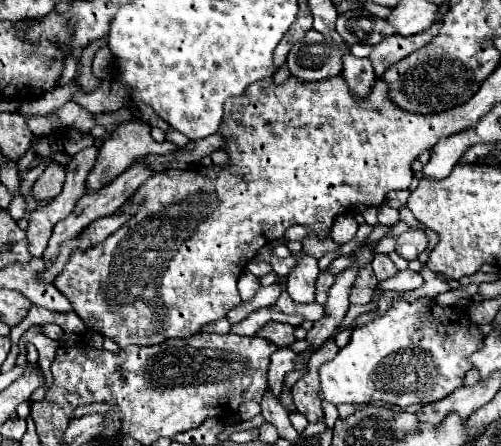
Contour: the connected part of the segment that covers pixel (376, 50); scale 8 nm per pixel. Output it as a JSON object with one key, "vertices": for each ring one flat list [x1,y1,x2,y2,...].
{"vertices":[[439,16,433,22,433,26,425,32,419,32,409,38,397,38,397,34,395,34,395,36,385,38,385,42,379,42,377,46,373,46,373,52,369,54,369,62,373,64,375,76,381,76,389,68,389,64,395,64,395,62,403,60,405,56,409,56,411,52,423,48,429,40,433,40,433,36,439,34,441,26,443,26,443,18]]}

